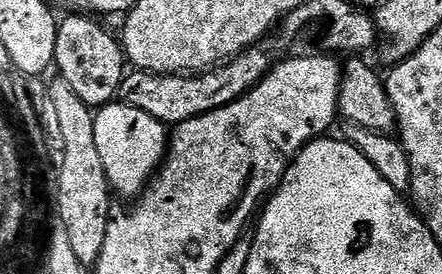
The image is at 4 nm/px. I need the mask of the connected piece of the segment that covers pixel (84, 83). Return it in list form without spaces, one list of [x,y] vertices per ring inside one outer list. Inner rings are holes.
[[[67,17],[59,21],[54,68],[59,69],[58,76],[73,87],[77,99],[92,107],[102,107],[116,100],[125,72],[125,54],[120,38],[91,17]]]

